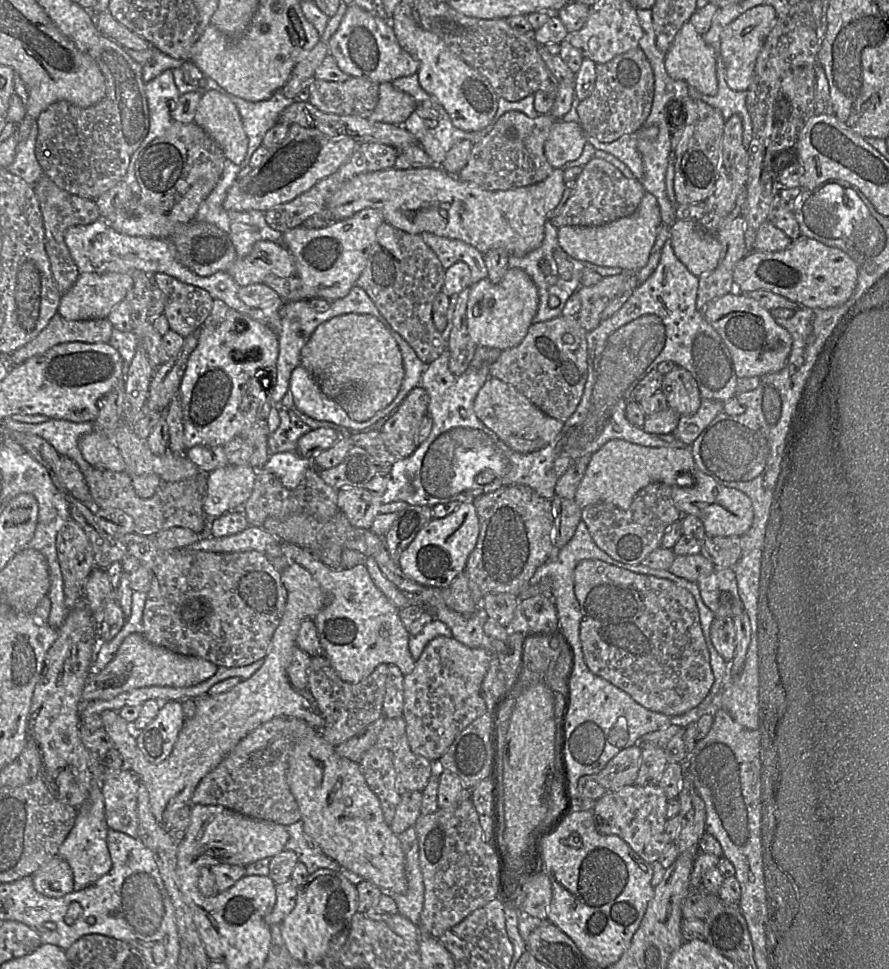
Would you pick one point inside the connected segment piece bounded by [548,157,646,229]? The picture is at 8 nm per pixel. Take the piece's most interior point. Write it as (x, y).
(603, 194)

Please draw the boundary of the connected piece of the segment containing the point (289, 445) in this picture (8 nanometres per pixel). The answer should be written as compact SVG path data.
M282 403L276 405L280 424L270 434L268 447L271 453L297 451L299 439L312 430L304 423L291 409L286 408Z

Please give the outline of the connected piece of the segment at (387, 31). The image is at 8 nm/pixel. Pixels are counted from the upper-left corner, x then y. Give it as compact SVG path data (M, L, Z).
M349 6L336 32L328 40L329 55L332 55L338 67L353 78L365 78L379 84L392 82L398 78L417 73L420 63L399 44L388 17L374 15L365 9Z

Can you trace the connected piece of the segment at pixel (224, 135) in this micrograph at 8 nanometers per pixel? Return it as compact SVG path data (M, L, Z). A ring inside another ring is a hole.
M210 90L201 97L194 123L221 147L226 159L242 163L248 150L248 138L237 106L228 96Z

